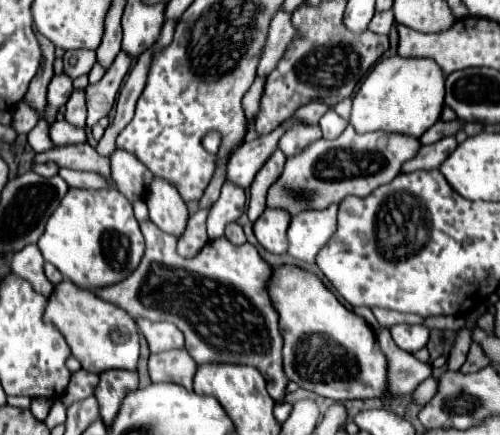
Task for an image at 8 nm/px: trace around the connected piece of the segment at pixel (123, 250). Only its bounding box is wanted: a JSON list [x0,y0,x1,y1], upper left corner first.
[37,187,145,289]

